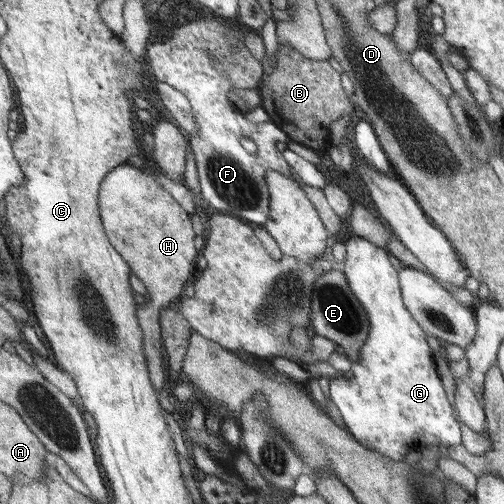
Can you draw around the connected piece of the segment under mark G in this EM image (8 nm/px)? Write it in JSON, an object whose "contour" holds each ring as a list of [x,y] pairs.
{"contour":[[[353,236],[345,244],[347,259],[339,265],[340,270],[345,273],[354,294],[366,309],[371,324],[368,341],[360,350],[360,361],[352,362],[350,367],[352,376],[340,376],[330,380],[330,400],[342,414],[347,430],[364,448],[375,450],[394,462],[404,460],[411,448],[436,446],[440,443],[446,447],[460,444],[460,425],[436,374],[436,364],[432,360],[432,350],[428,348],[424,330],[414,320],[405,304],[402,304],[398,273],[390,263],[389,251],[382,250],[382,247],[378,248],[369,240],[358,236]]]}

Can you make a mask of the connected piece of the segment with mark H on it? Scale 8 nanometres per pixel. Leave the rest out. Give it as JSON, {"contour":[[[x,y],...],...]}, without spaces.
{"contour":[[[122,165],[115,168],[105,180],[101,192],[101,209],[105,220],[106,230],[110,240],[117,246],[122,256],[130,263],[134,274],[142,280],[149,293],[148,303],[139,310],[142,332],[145,332],[145,353],[150,370],[150,380],[155,388],[162,388],[166,384],[166,361],[161,337],[161,324],[159,318],[161,312],[170,303],[179,300],[183,295],[186,285],[192,281],[196,273],[196,260],[199,251],[194,247],[196,233],[192,229],[191,215],[158,183],[152,175],[144,173],[134,165]]]}

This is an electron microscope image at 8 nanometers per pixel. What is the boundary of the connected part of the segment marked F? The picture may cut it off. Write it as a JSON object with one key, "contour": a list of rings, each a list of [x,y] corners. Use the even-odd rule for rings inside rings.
{"contour":[[[157,12],[147,14],[150,15],[150,37],[162,38],[149,44],[145,60],[149,61],[159,84],[170,85],[188,98],[198,125],[196,133],[186,137],[196,161],[201,198],[220,212],[229,212],[232,216],[242,217],[242,220],[263,225],[269,218],[269,204],[272,202],[268,184],[265,183],[265,172],[276,171],[295,178],[287,160],[284,160],[283,152],[278,151],[275,145],[276,142],[290,141],[290,137],[272,121],[258,125],[248,122],[228,102],[230,86],[256,88],[263,71],[260,61],[242,43],[232,52],[227,30],[233,23],[224,19],[211,17],[192,22],[192,13],[167,12],[164,15],[166,19],[160,21]],[[208,54],[218,58],[226,67],[228,78],[222,78],[210,66]],[[242,137],[256,143],[256,152],[248,152],[241,145]]]}

